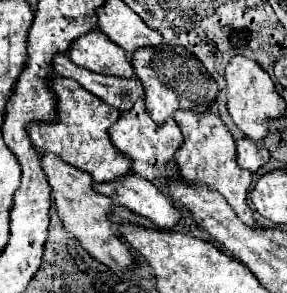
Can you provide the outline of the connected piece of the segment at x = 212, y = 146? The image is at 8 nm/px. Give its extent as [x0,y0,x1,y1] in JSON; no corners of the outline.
[174,110,256,226]

